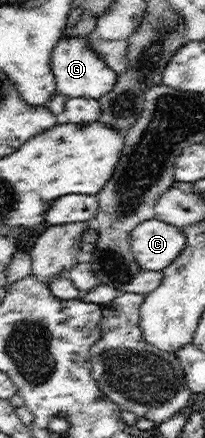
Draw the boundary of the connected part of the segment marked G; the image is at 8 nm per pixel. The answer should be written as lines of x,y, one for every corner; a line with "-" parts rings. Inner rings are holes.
66,33
53,51
52,68
58,93
69,98
85,97
99,100
104,94
112,92
119,81
119,74
106,64
103,56
94,47
91,47
90,37
71,37

